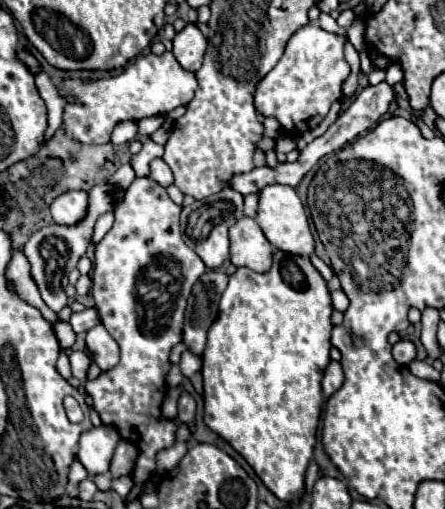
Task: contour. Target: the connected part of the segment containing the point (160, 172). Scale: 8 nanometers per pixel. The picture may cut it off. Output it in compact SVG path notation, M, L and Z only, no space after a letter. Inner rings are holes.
M157 158L157 160L151 162L151 174L149 174L149 178L153 178L163 188L167 188L167 186L173 184L173 172L171 172L171 168L161 158Z

